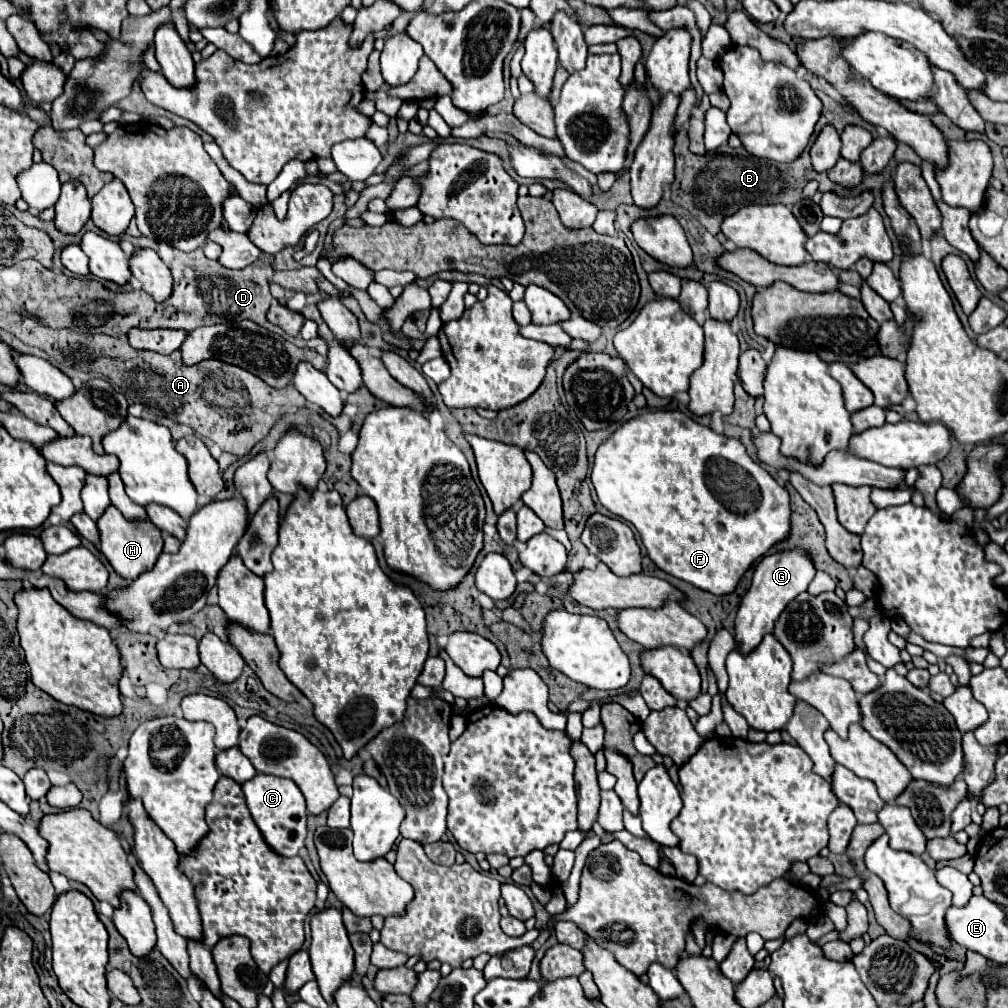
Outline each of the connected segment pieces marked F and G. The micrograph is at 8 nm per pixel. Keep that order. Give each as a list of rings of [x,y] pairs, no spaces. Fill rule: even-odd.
[[[649,411],[645,415],[637,415],[637,417],[629,419],[629,421],[625,421],[605,443],[599,445],[599,449],[595,453],[591,481],[595,485],[599,503],[605,509],[609,509],[613,515],[617,515],[623,521],[631,523],[639,531],[641,541],[643,541],[651,561],[659,569],[663,569],[665,573],[669,573],[673,577],[679,577],[679,579],[699,587],[703,591],[709,591],[713,595],[727,595],[727,593],[731,593],[737,587],[737,583],[743,577],[743,573],[749,569],[749,565],[755,559],[763,557],[773,543],[777,543],[779,539],[785,539],[789,535],[789,513],[791,513],[791,507],[789,507],[789,493],[787,493],[787,489],[781,487],[759,463],[755,463],[747,455],[747,451],[745,451],[741,441],[725,437],[725,435],[719,435],[713,429],[693,421],[691,417],[687,417],[681,411]]]
[[[801,547],[787,549],[775,555],[765,555],[761,559],[761,563],[753,573],[753,583],[745,593],[745,597],[741,599],[737,619],[735,619],[735,641],[743,653],[749,653],[751,649],[755,649],[761,643],[763,635],[773,631],[773,625],[781,615],[781,611],[787,607],[791,599],[807,591],[813,575],[815,575],[815,565],[811,561],[811,555]]]

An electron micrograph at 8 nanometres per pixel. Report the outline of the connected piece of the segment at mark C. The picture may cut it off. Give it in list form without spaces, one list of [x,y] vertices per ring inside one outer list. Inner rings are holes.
[[[257,773],[253,779],[243,783],[243,793],[247,799],[247,807],[251,811],[251,817],[261,829],[265,841],[279,855],[295,857],[299,849],[305,845],[305,837],[307,837],[307,805],[299,785],[295,785],[295,781],[285,777]]]

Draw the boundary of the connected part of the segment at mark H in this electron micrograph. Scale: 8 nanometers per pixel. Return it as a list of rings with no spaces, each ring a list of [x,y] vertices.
[[[109,505],[109,509],[101,515],[101,519],[97,521],[97,527],[101,535],[101,553],[107,557],[115,573],[121,575],[125,581],[133,581],[137,575],[151,569],[157,557],[161,555],[161,549],[163,549],[161,531],[155,525],[149,525],[149,529],[137,529],[137,525],[129,525],[129,521],[125,521],[121,513],[113,509],[113,505]]]

